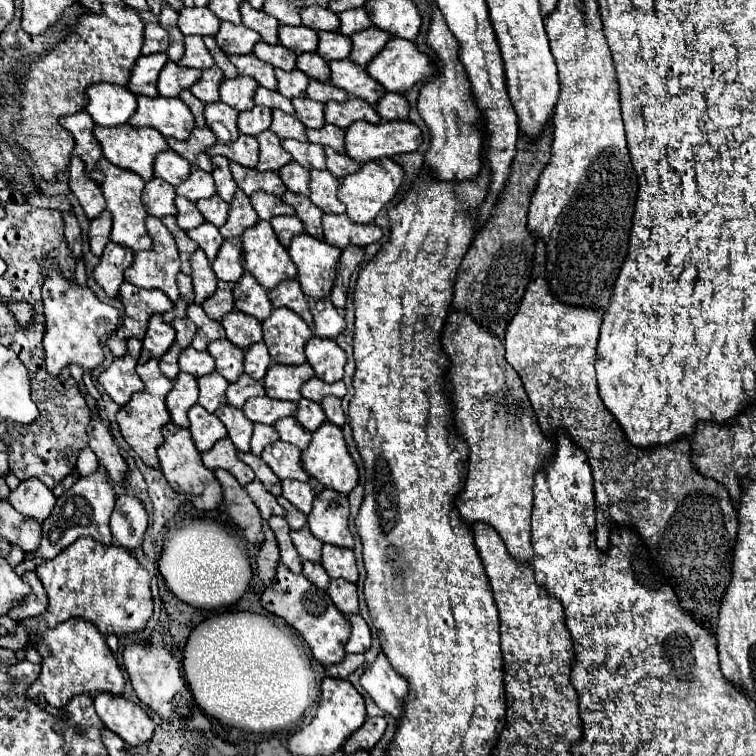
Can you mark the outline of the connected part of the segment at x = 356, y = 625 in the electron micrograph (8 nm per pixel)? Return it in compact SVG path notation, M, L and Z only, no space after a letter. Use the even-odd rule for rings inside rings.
M359 613L347 615L349 623L351 623L351 637L345 645L347 653L365 653L371 647L371 631L365 623L365 619Z

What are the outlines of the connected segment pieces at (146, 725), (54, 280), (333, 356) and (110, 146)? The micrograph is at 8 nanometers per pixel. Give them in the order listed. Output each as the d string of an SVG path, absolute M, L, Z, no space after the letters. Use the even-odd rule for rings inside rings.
M99 693L95 697L95 711L103 725L131 747L147 743L153 735L155 723L149 715L139 705L125 701L123 697Z
M51 261L45 263L45 271L47 281L41 293L47 321L47 333L43 337L47 373L57 377L69 365L79 365L83 371L93 371L105 359L103 337L117 329L119 313L115 307L101 303L89 287L77 287L75 283L71 285Z
M311 337L305 345L309 365L315 369L315 377L325 383L335 383L343 377L345 353L335 341Z
M127 123L125 125L117 125L117 127L101 127L101 125L95 125L93 135L99 141L101 151L103 151L103 157L109 163L141 175L143 181L153 179L153 161L155 161L157 153L161 153L161 151L167 149L165 137L159 131L151 129L151 127L139 127L137 129L137 127L131 127Z

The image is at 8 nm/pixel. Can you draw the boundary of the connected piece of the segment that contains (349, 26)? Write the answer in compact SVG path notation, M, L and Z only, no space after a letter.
M361 7L361 9L343 11L343 13L339 15L339 21L341 21L339 33L341 33L341 35L347 35L347 37L351 37L353 33L357 33L357 31L361 31L361 29L369 29L369 27L371 27L371 19L369 19L369 15L365 13L363 7Z

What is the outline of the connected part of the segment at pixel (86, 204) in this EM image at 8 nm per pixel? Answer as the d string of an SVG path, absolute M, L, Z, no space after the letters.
M77 155L71 157L69 171L71 171L69 187L71 187L73 195L79 199L85 215L89 219L95 219L105 209L105 199L103 199L99 185L85 175L85 163L81 163L81 159Z

